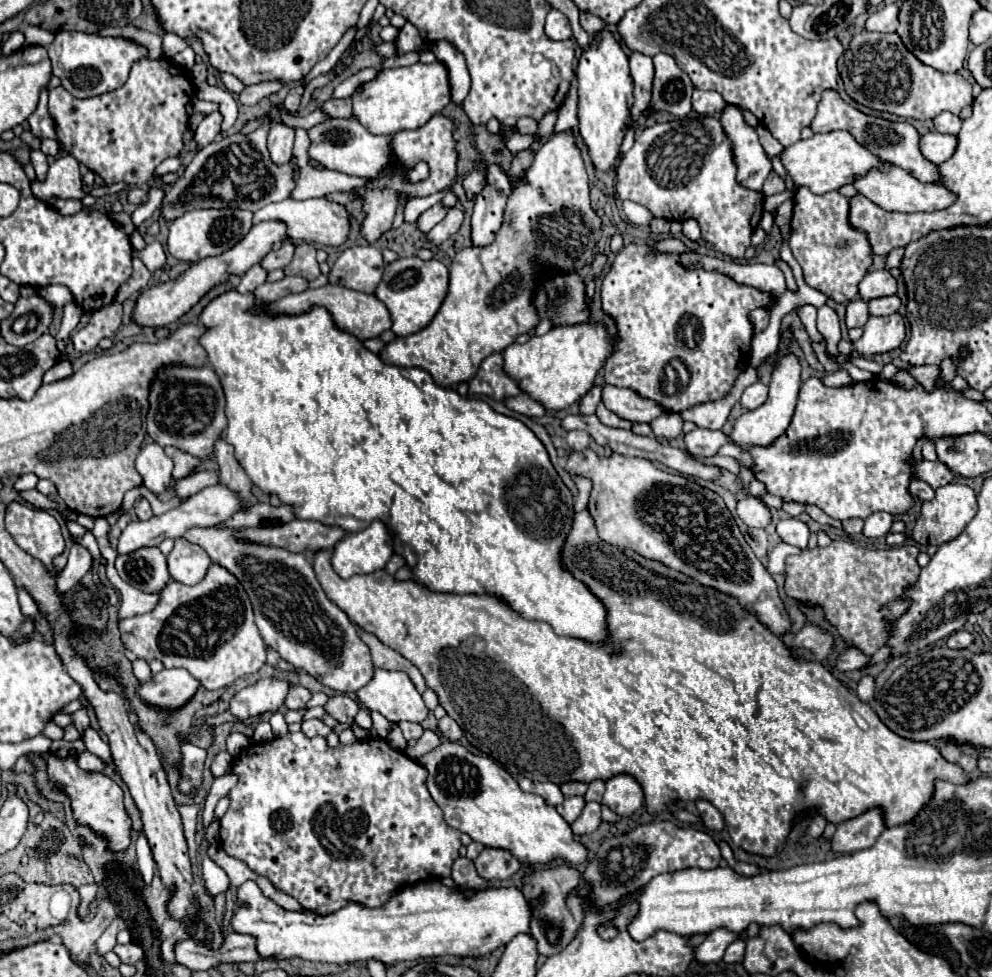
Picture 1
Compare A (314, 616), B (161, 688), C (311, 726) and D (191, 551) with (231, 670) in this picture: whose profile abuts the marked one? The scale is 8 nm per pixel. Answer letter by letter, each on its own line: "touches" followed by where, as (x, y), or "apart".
A: touches (247, 596)
B: touches (186, 671)
C: apart
D: touches (195, 583)

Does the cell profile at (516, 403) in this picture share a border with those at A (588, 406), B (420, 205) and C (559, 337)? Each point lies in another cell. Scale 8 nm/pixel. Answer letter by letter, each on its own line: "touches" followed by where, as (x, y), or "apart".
A: apart
B: apart
C: touches (537, 400)

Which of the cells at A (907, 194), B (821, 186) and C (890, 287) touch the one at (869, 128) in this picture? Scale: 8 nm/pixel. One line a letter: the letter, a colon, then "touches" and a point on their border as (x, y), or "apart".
A: touches (912, 174)
B: touches (856, 141)
C: apart

